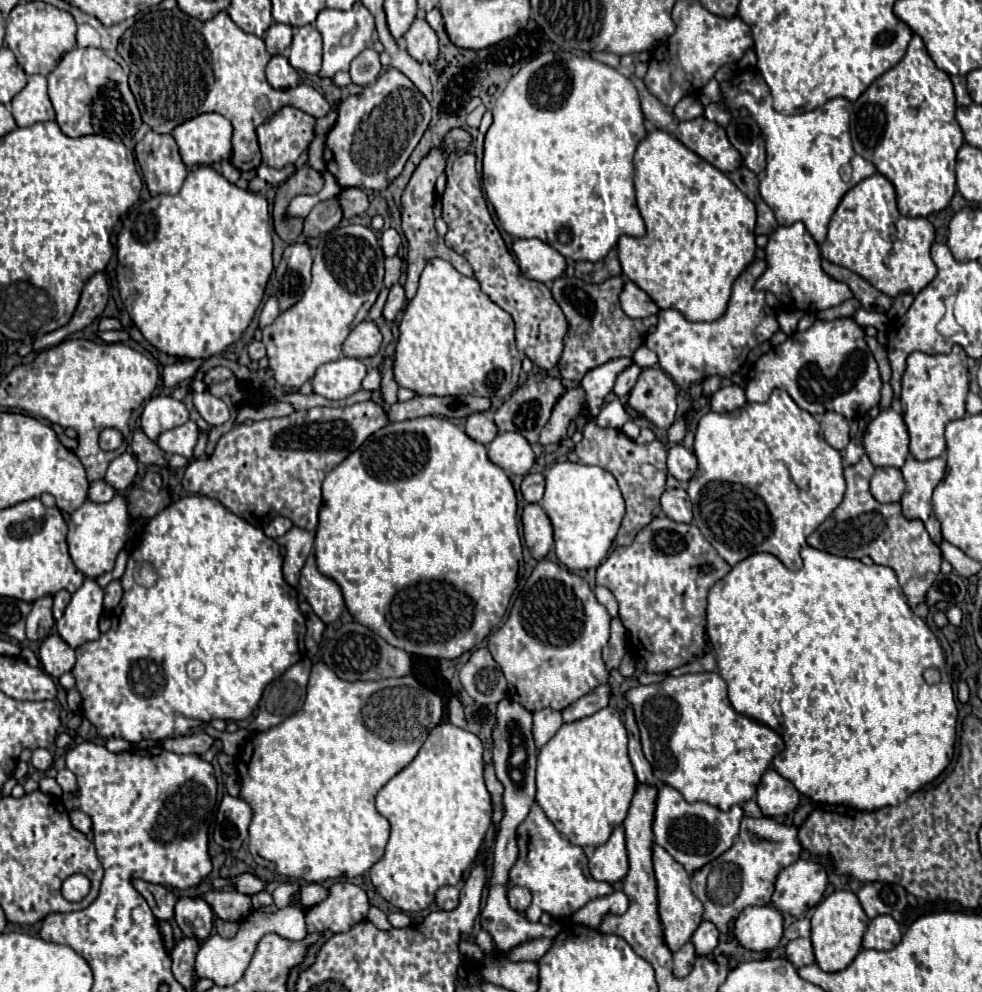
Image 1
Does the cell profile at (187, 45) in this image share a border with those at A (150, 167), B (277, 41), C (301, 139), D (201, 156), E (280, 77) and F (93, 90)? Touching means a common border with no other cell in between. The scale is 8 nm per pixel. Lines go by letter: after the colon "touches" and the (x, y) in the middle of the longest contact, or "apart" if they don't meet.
A: touches (158, 133)
B: touches (266, 48)
C: touches (273, 115)
D: touches (220, 115)
E: touches (270, 84)
F: touches (135, 100)

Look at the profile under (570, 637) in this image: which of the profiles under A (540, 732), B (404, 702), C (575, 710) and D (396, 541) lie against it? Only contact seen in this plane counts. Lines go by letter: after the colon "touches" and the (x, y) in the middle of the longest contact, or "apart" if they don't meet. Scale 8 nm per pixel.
A: touches (547, 707)
B: apart
C: touches (584, 695)
D: touches (499, 625)

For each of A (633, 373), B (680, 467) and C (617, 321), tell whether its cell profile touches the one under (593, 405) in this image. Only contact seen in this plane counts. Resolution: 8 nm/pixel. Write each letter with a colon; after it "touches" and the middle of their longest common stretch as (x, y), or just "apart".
A: touches (616, 378)
B: apart
C: touches (602, 364)

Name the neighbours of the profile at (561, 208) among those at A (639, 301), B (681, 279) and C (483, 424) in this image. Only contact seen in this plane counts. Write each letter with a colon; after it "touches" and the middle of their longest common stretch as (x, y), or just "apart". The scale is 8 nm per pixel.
A: apart
B: touches (635, 195)
C: apart

